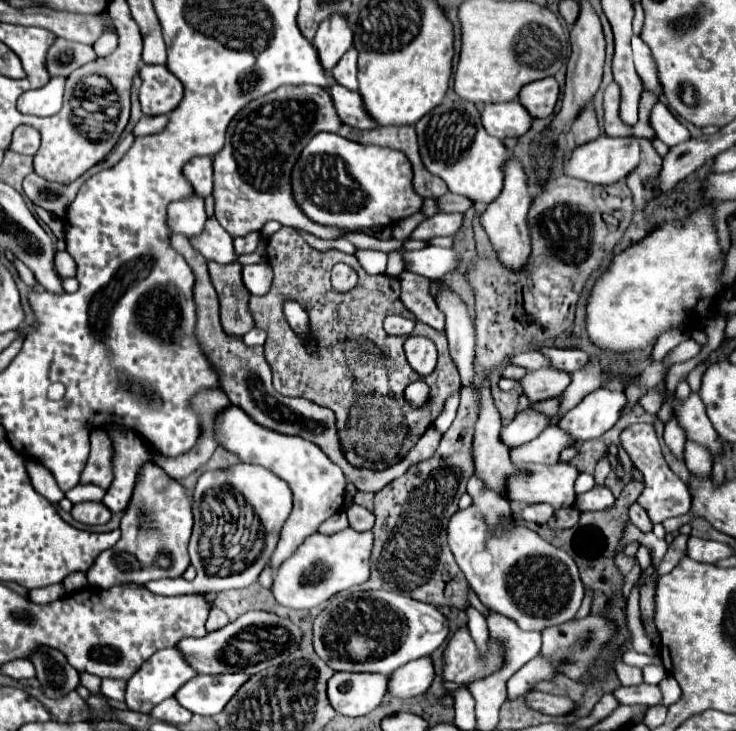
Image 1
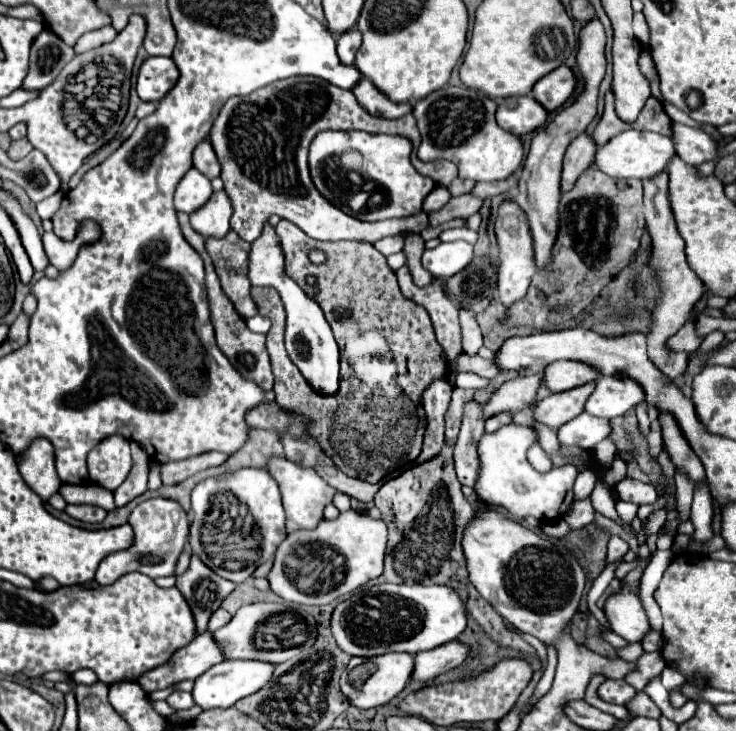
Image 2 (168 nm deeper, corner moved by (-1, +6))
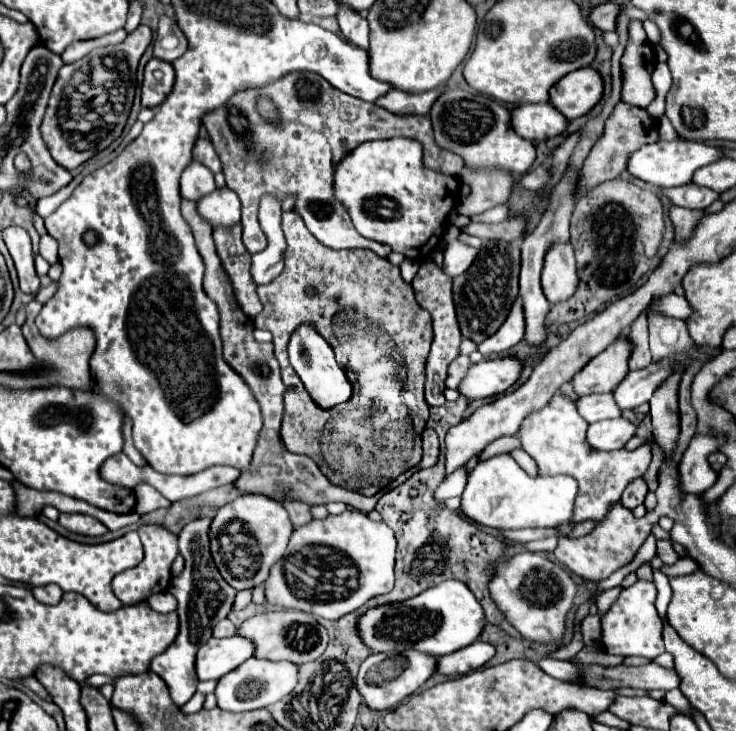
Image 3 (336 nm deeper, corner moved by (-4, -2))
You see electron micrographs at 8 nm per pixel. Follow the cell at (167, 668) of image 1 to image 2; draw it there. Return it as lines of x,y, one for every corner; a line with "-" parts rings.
206,630
198,638
194,638
188,646
180,648
172,654
168,662
140,676
138,684
146,692
170,688
182,680
194,680
214,664
226,660
220,644
214,640
212,632

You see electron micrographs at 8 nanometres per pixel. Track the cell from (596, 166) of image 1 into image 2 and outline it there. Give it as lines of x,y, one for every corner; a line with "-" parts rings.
626,130
618,136
614,136
608,144
598,148
594,164
608,176
614,178
654,178
660,172
666,172
668,162
676,156
674,140
670,136
662,136
656,132
638,132
638,130

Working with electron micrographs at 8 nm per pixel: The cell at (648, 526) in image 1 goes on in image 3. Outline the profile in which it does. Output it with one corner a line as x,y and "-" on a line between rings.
637,478
633,480
625,490
623,490
623,496
621,496
621,504
629,510
633,510
635,506
643,504
645,502
645,496
647,496
647,484
643,478

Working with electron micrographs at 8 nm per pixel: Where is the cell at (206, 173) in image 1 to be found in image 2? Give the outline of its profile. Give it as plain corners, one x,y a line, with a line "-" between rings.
208,140
200,142
196,148
194,148
194,166
204,174
208,176
210,180
220,176
220,164
218,164
218,158
212,150
212,144

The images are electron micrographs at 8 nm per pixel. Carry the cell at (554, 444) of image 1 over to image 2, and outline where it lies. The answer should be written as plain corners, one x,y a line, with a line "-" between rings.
584,412
558,428
558,440
568,446
580,446
592,450
598,442
608,438
610,432
612,432
610,420
598,420
596,416

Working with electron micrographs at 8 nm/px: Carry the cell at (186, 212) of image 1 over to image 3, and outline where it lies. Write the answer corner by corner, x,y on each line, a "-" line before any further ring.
191,162
181,176
181,198
197,202
215,190
213,174
199,162

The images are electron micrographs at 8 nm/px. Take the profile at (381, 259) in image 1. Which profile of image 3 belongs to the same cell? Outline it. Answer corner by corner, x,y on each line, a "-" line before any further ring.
405,258
399,268
401,276
405,278
405,282
411,282
413,276
417,274
417,270
419,270
419,262
417,260
411,260
411,258

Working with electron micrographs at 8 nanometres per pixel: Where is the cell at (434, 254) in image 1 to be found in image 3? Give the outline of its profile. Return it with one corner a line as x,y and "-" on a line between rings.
448,224
443,235
443,239
447,240
449,244
447,244
445,252
443,252
443,254
445,254
445,260
443,260
441,270
443,270
445,274
449,274
451,278
463,274
463,272
473,264
473,260
475,260
475,256
477,256
477,250
475,250
475,248
465,246
465,244
459,242
459,234
459,228

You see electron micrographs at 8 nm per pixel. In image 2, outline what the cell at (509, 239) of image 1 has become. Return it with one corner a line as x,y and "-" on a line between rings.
504,202
498,210
498,220
496,220
496,238
498,238
498,248
500,248
500,266
498,266
498,298
500,302
508,308
508,304
522,300
526,296
530,280
536,272
534,264
534,250
532,250
532,236
528,230
528,222
524,212
518,208
516,202

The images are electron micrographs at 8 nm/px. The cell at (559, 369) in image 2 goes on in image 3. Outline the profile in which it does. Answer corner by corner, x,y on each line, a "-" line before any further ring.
621,338
607,346
573,376
571,384
579,398
595,392
611,392
615,384
625,378
629,360
629,344
625,344
625,340
627,338

